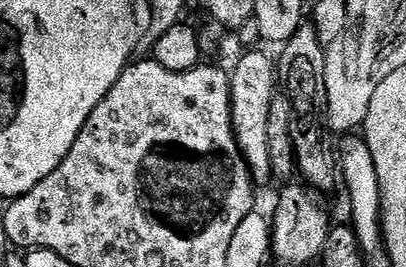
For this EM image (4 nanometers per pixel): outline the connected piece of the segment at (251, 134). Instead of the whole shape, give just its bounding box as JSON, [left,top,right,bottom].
[230,49,278,187]

